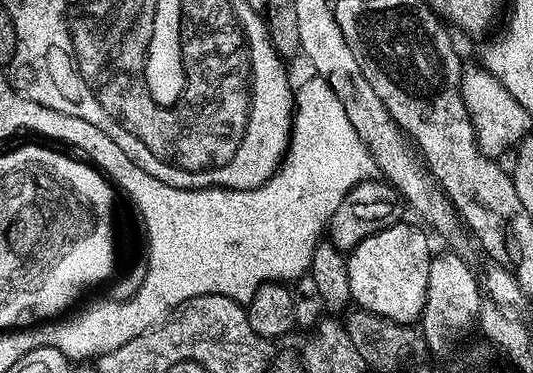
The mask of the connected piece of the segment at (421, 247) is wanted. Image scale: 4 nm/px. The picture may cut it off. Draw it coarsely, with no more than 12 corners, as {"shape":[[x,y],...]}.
{"shape":[[399,222],[347,255],[357,307],[413,325],[432,247]]}

